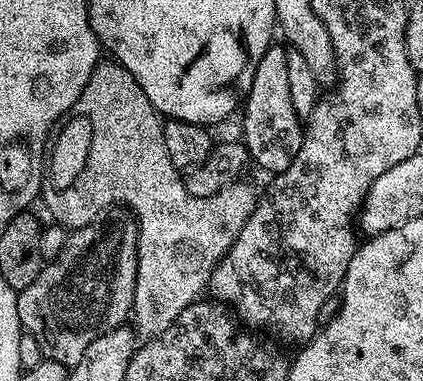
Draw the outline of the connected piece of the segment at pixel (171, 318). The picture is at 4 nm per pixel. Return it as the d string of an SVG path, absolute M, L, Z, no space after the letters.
M112 59L97 62L91 79L87 79L87 87L83 87L79 99L70 107L55 136L48 142L40 196L43 201L45 197L45 205L53 216L50 218L69 231L93 224L120 201L130 209L126 210L137 223L137 282L131 325L145 339L166 333L182 311L208 290L215 267L225 258L247 219L251 219L259 200L259 193L245 179L234 181L210 197L188 193L182 174L171 163L167 147L163 147L161 114L151 99L143 95L143 87L135 83L135 75Z

